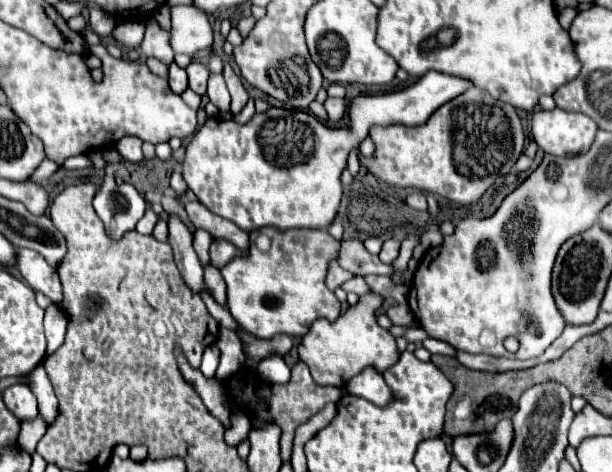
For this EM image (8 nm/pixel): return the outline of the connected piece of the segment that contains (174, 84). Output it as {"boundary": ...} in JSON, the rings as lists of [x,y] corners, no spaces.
{"boundary":[[[172,63],[172,65],[170,65],[168,81],[170,81],[170,89],[174,89],[174,93],[182,93],[182,91],[188,87],[186,71],[184,71],[182,67],[178,67],[176,63]]]}

